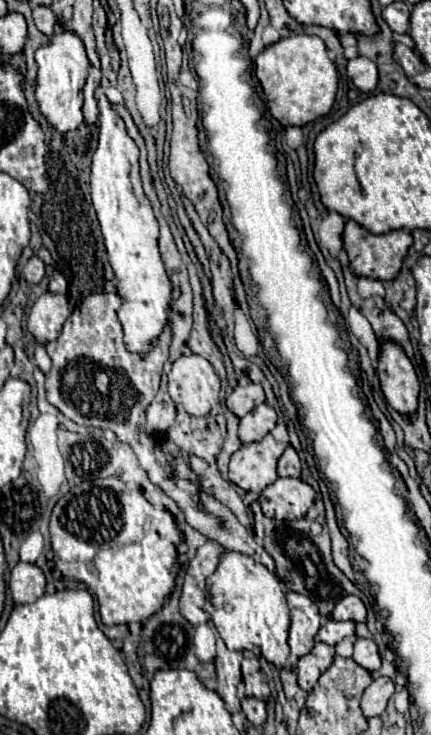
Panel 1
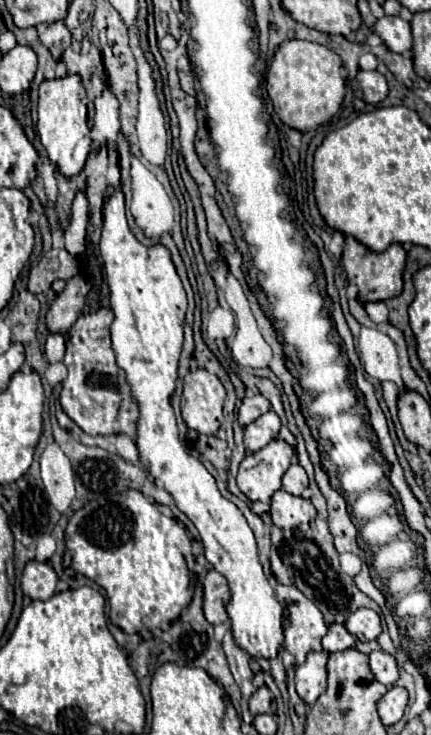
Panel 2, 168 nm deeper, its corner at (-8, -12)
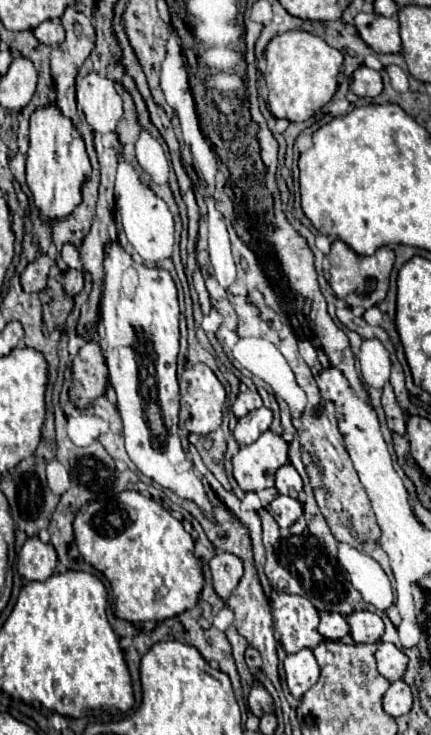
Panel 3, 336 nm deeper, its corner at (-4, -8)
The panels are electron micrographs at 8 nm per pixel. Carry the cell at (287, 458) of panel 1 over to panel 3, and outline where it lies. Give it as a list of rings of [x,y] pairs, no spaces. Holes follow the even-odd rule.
[[[284,464],[278,468],[276,472],[276,488],[280,494],[298,498],[300,490],[302,490],[302,478],[296,472],[296,468],[292,464]]]

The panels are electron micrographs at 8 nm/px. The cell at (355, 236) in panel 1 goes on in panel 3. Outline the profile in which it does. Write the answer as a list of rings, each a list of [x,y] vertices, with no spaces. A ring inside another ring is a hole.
[[[334,240],[332,242],[332,250],[328,254],[330,258],[330,276],[332,276],[332,290],[338,298],[344,298],[348,302],[350,308],[360,308],[360,310],[366,310],[366,308],[372,308],[376,306],[378,302],[382,302],[386,298],[386,292],[388,292],[388,278],[390,278],[390,272],[392,272],[392,266],[394,266],[394,250],[390,246],[382,246],[378,248],[372,256],[360,256],[356,254],[348,244],[344,244],[342,240]]]

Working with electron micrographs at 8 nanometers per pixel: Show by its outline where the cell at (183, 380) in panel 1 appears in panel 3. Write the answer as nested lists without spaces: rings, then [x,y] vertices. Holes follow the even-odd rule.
[[[196,364],[194,368],[184,370],[180,378],[180,424],[184,430],[198,436],[218,430],[222,424],[224,402],[226,402],[226,390],[206,364]]]

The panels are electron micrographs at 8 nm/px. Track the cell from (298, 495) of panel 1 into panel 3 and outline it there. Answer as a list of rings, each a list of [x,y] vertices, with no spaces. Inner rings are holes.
[[[278,494],[278,496],[270,502],[268,512],[274,516],[274,520],[276,520],[282,528],[288,528],[288,526],[292,526],[292,524],[302,516],[302,502],[296,500],[296,498]]]

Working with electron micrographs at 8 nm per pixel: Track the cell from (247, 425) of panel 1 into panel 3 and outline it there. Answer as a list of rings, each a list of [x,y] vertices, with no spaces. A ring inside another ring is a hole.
[[[258,408],[248,412],[244,418],[238,420],[236,430],[234,430],[234,438],[238,440],[238,444],[252,444],[260,438],[260,434],[264,434],[272,424],[272,410],[270,408]]]

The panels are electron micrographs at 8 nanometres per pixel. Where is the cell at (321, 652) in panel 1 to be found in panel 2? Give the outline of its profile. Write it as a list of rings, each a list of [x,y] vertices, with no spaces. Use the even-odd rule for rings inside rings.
[[[308,652],[306,662],[296,666],[296,692],[306,704],[314,704],[326,688],[326,660],[324,652]]]

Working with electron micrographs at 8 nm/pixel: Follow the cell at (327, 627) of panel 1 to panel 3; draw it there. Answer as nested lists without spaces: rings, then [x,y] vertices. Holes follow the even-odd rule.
[[[322,612],[322,614],[320,614],[318,632],[320,632],[326,640],[340,640],[340,638],[344,638],[346,634],[350,634],[350,626],[348,626],[348,622],[346,622],[344,616],[332,614],[332,612]]]

